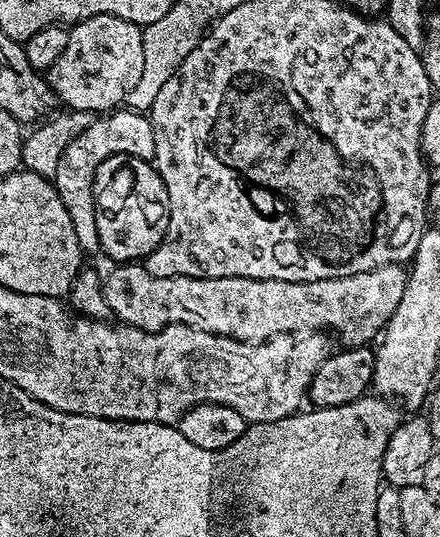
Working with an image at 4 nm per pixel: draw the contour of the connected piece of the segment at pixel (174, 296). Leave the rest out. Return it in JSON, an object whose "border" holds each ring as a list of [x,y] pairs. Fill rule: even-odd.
{"border":[[[124,262],[107,277],[103,277],[104,297],[108,310],[117,321],[147,332],[158,332],[167,324],[185,324],[210,334],[229,336],[235,340],[259,342],[269,340],[282,332],[299,333],[301,330],[323,330],[340,335],[340,344],[358,348],[377,339],[378,333],[398,310],[402,294],[408,285],[409,273],[401,265],[387,264],[362,274],[350,274],[346,278],[330,278],[318,282],[282,282],[281,280],[255,280],[254,278],[154,278],[140,262]]]}

